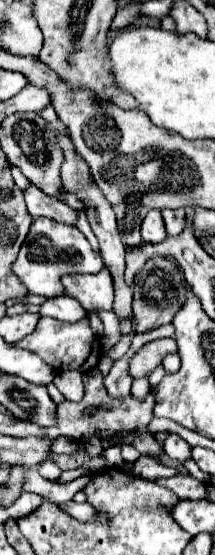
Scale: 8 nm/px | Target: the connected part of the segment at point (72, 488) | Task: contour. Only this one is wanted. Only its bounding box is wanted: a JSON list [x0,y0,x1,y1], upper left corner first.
[23,466,90,504]

